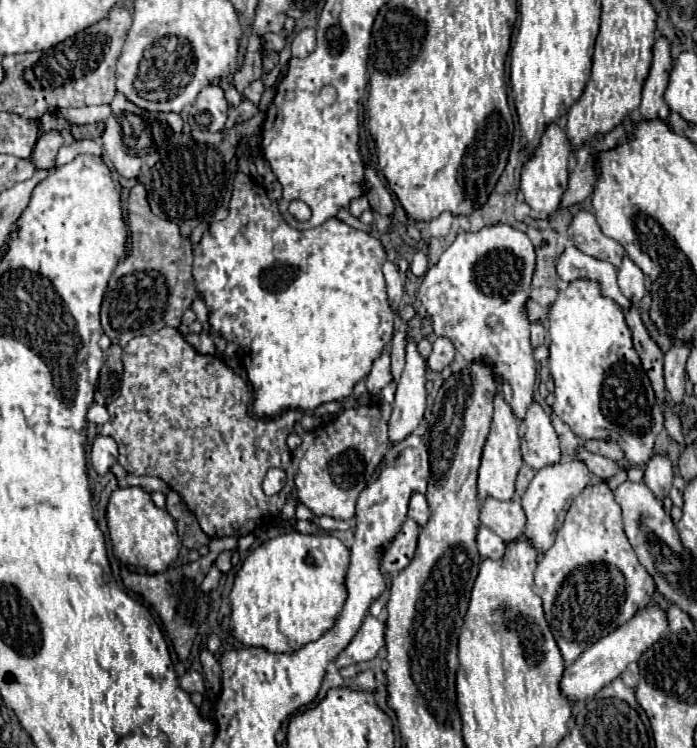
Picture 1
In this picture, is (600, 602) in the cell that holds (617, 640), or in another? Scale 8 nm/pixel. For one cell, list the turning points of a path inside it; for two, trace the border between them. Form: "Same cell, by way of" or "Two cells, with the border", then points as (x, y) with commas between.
Two cells, with the border (590, 647), (590, 645), (597, 643), (602, 637), (606, 637), (612, 631), (618, 630), (618, 627), (625, 626), (636, 615)

